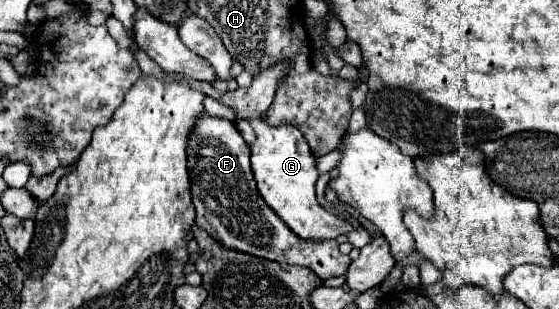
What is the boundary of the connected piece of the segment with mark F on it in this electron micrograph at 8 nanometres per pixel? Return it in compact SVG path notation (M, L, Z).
M203 113L189 135L187 169L191 181L191 197L197 211L195 225L205 229L215 241L227 249L245 251L261 259L289 263L311 269L321 281L343 275L349 269L349 255L339 253L337 241L303 241L291 233L291 229L269 209L257 191L251 165L251 149L243 141L235 123L221 117Z

